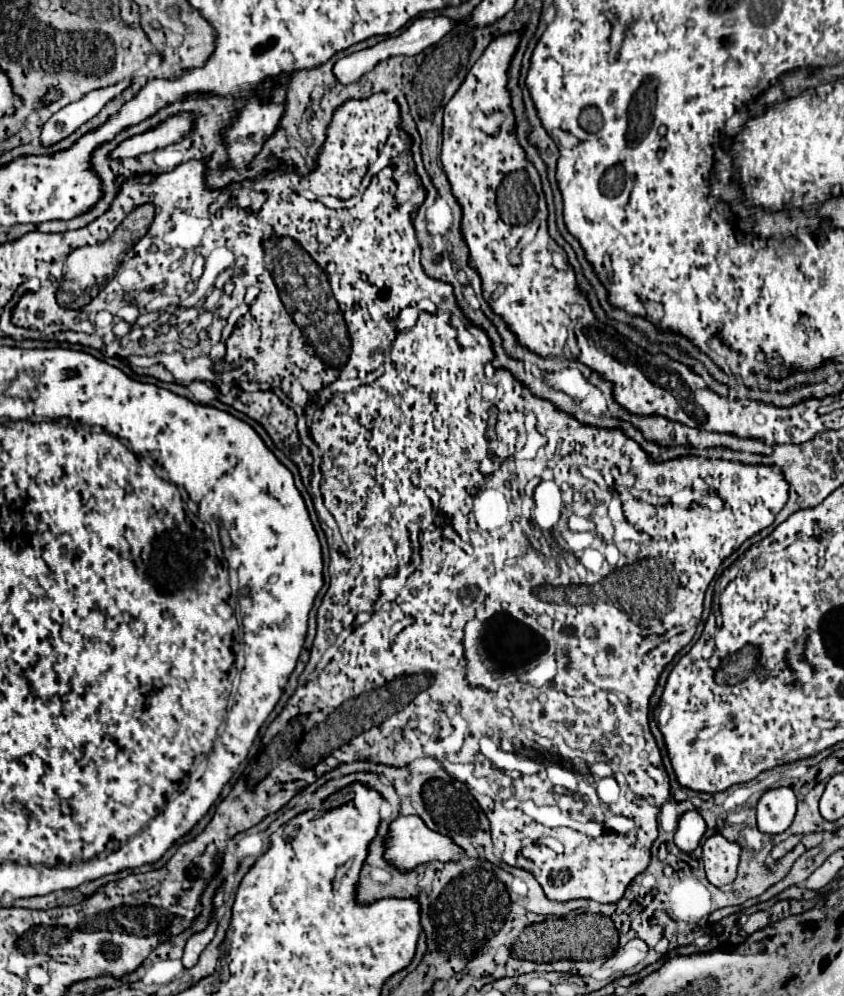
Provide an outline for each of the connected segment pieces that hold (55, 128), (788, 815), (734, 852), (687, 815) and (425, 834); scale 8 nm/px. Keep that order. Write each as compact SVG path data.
M120 82L120 84L114 84L114 86L104 88L104 90L94 90L88 96L84 96L82 100L78 100L78 102L66 106L66 108L62 108L60 112L56 112L42 128L42 134L40 134L42 144L50 146L58 140L66 138L68 134L72 134L80 124L84 124L88 118L96 116L100 112L100 108L110 98L120 94L126 86L128 86L128 82Z
M772 788L758 800L758 830L766 834L784 832L797 811L797 797L792 788Z
M716 832L704 840L702 850L708 882L714 886L734 882L740 858L740 844L726 840L722 834Z
M690 810L690 812L684 812L684 814L680 816L678 830L676 830L676 834L674 834L674 842L676 842L676 846L678 846L680 850L692 852L692 850L700 844L704 832L706 832L706 822L704 822L704 818L702 818L696 810Z
M398 816L390 825L390 836L388 836L388 848L386 848L386 860L392 862L398 870L410 870L430 860L460 860L464 856L462 848L458 848L448 836L442 836L434 830L428 830L426 824L418 816Z

